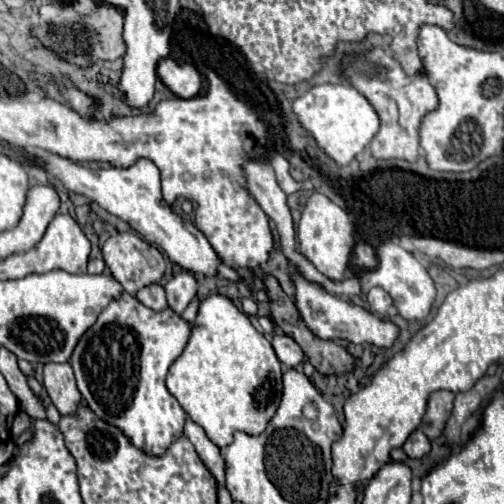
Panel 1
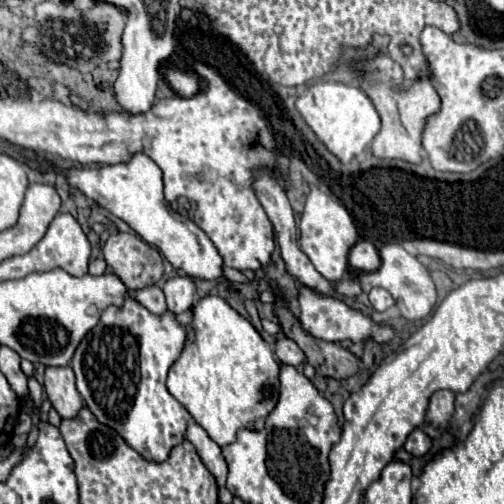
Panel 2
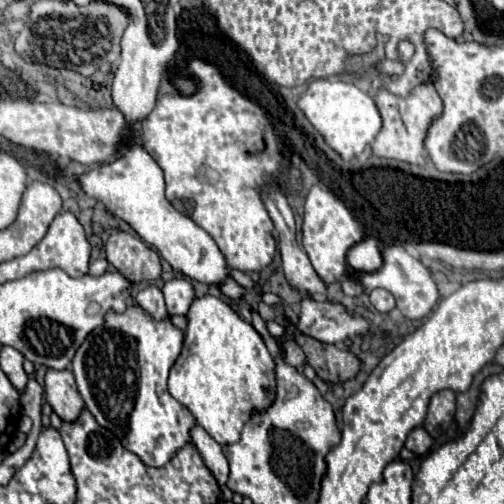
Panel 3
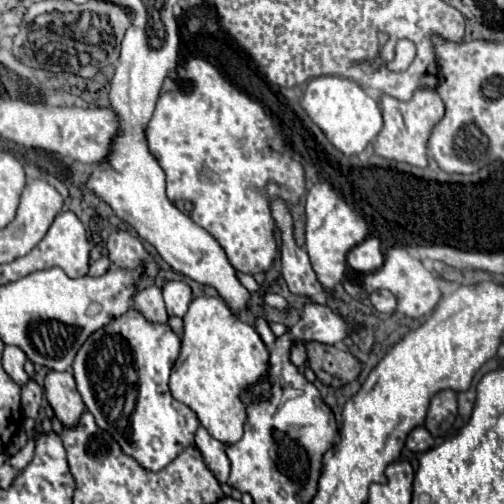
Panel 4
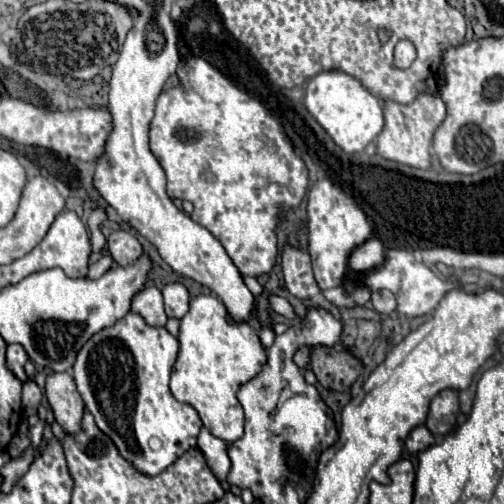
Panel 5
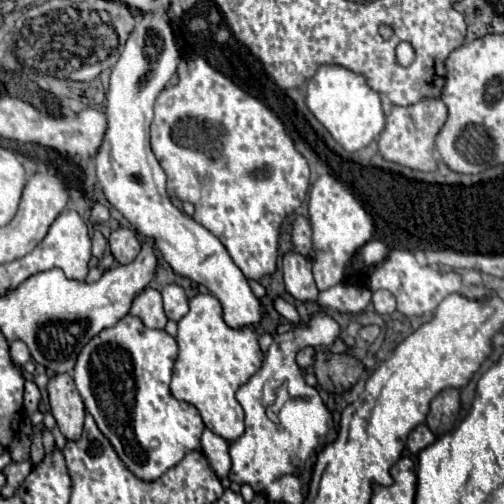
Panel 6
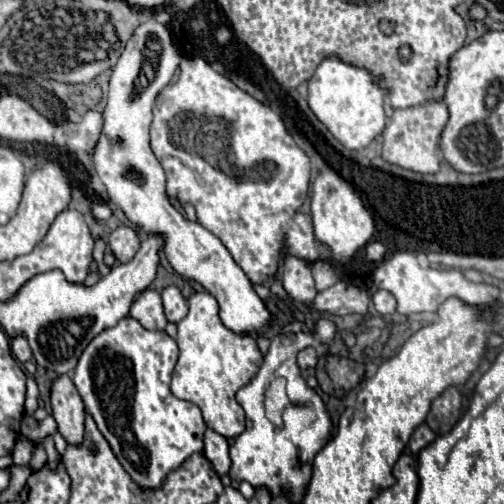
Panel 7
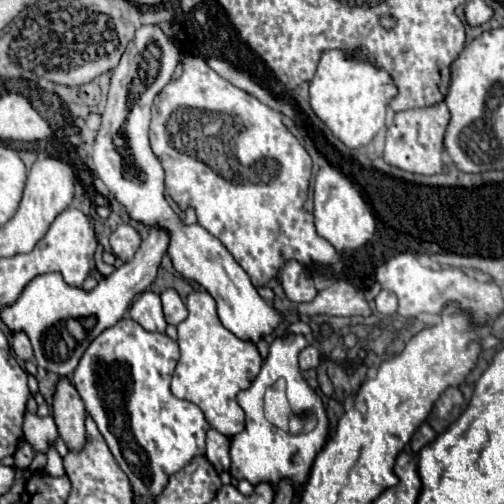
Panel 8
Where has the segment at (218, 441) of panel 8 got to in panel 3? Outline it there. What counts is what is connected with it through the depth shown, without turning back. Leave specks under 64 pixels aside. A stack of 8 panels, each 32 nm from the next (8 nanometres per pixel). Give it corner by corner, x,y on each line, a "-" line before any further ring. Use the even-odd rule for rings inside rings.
196,426
192,432
192,444
198,448
198,452
202,454
204,458
204,464
210,468
210,472
214,474
214,478
220,482
220,486
226,484
228,480
228,460
224,456
224,450
222,446
202,428
202,426

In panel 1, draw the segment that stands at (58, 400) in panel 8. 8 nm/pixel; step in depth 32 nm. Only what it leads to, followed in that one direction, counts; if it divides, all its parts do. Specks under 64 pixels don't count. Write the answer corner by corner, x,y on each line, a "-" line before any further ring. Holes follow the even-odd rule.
46,364
44,366
44,388
60,416
74,416
80,408
82,396
76,388
74,372
70,364

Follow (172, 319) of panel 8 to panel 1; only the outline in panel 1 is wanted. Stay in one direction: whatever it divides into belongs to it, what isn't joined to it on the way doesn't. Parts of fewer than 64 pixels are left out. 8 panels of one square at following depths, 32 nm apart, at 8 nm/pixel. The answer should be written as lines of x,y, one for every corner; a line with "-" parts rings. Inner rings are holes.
178,272
174,274
174,278
170,278
164,286
166,290
166,298
168,298
168,306
174,312
184,312
186,306
194,300
196,296
196,278
190,272

